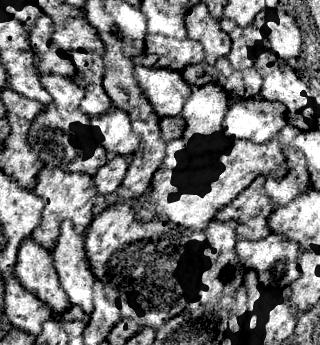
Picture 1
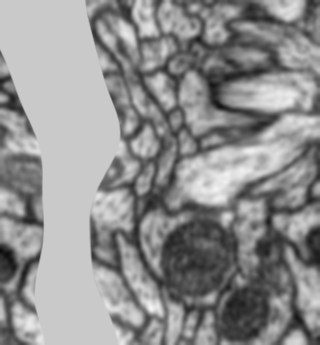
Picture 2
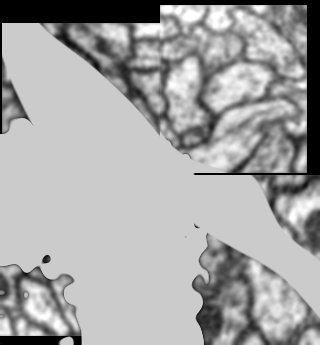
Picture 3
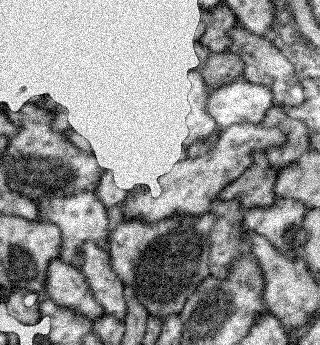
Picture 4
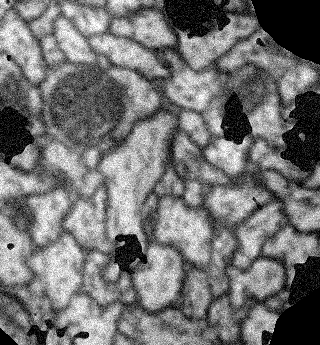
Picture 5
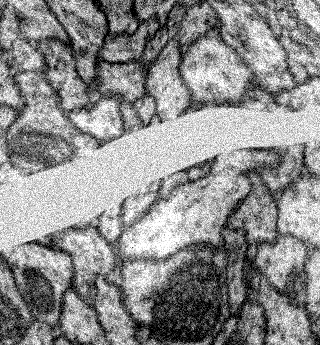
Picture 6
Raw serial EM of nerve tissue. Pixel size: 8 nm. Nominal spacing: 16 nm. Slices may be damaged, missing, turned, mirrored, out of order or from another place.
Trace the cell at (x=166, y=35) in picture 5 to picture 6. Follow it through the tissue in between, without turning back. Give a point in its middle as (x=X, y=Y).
(x=81, y=327)

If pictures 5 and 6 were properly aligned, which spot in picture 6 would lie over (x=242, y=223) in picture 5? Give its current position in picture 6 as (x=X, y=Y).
(x=135, y=58)

